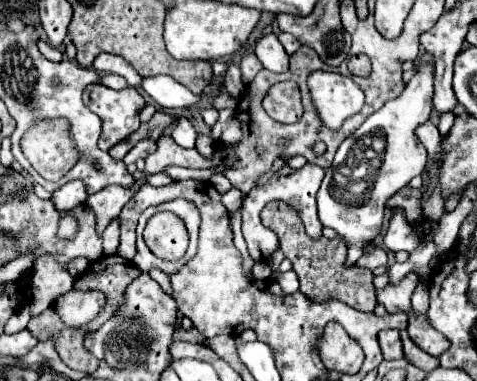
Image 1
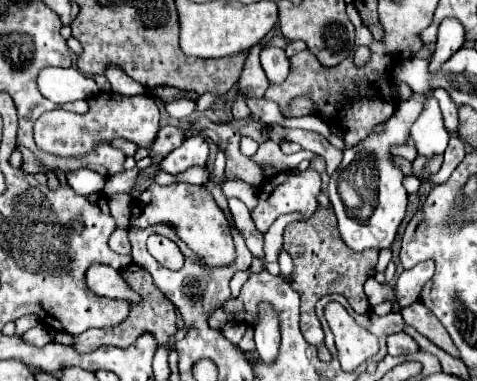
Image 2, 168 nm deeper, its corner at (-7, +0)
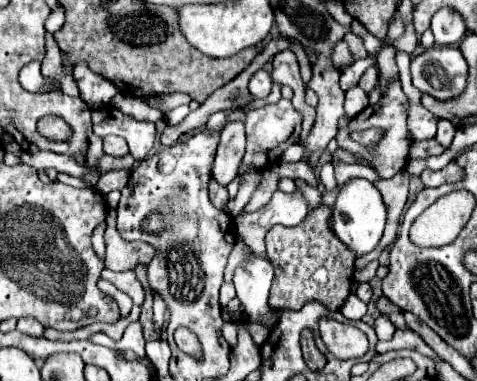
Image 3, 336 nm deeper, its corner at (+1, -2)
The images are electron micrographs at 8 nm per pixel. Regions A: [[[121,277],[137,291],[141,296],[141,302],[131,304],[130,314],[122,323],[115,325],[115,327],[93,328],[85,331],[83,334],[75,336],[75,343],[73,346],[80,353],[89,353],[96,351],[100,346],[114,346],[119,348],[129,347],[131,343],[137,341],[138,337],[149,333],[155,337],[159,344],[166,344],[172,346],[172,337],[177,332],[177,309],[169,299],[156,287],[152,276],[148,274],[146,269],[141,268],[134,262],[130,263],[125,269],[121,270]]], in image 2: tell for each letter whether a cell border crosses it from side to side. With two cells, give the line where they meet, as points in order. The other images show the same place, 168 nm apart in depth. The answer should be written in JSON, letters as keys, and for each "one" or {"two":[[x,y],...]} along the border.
{"A":"one"}

